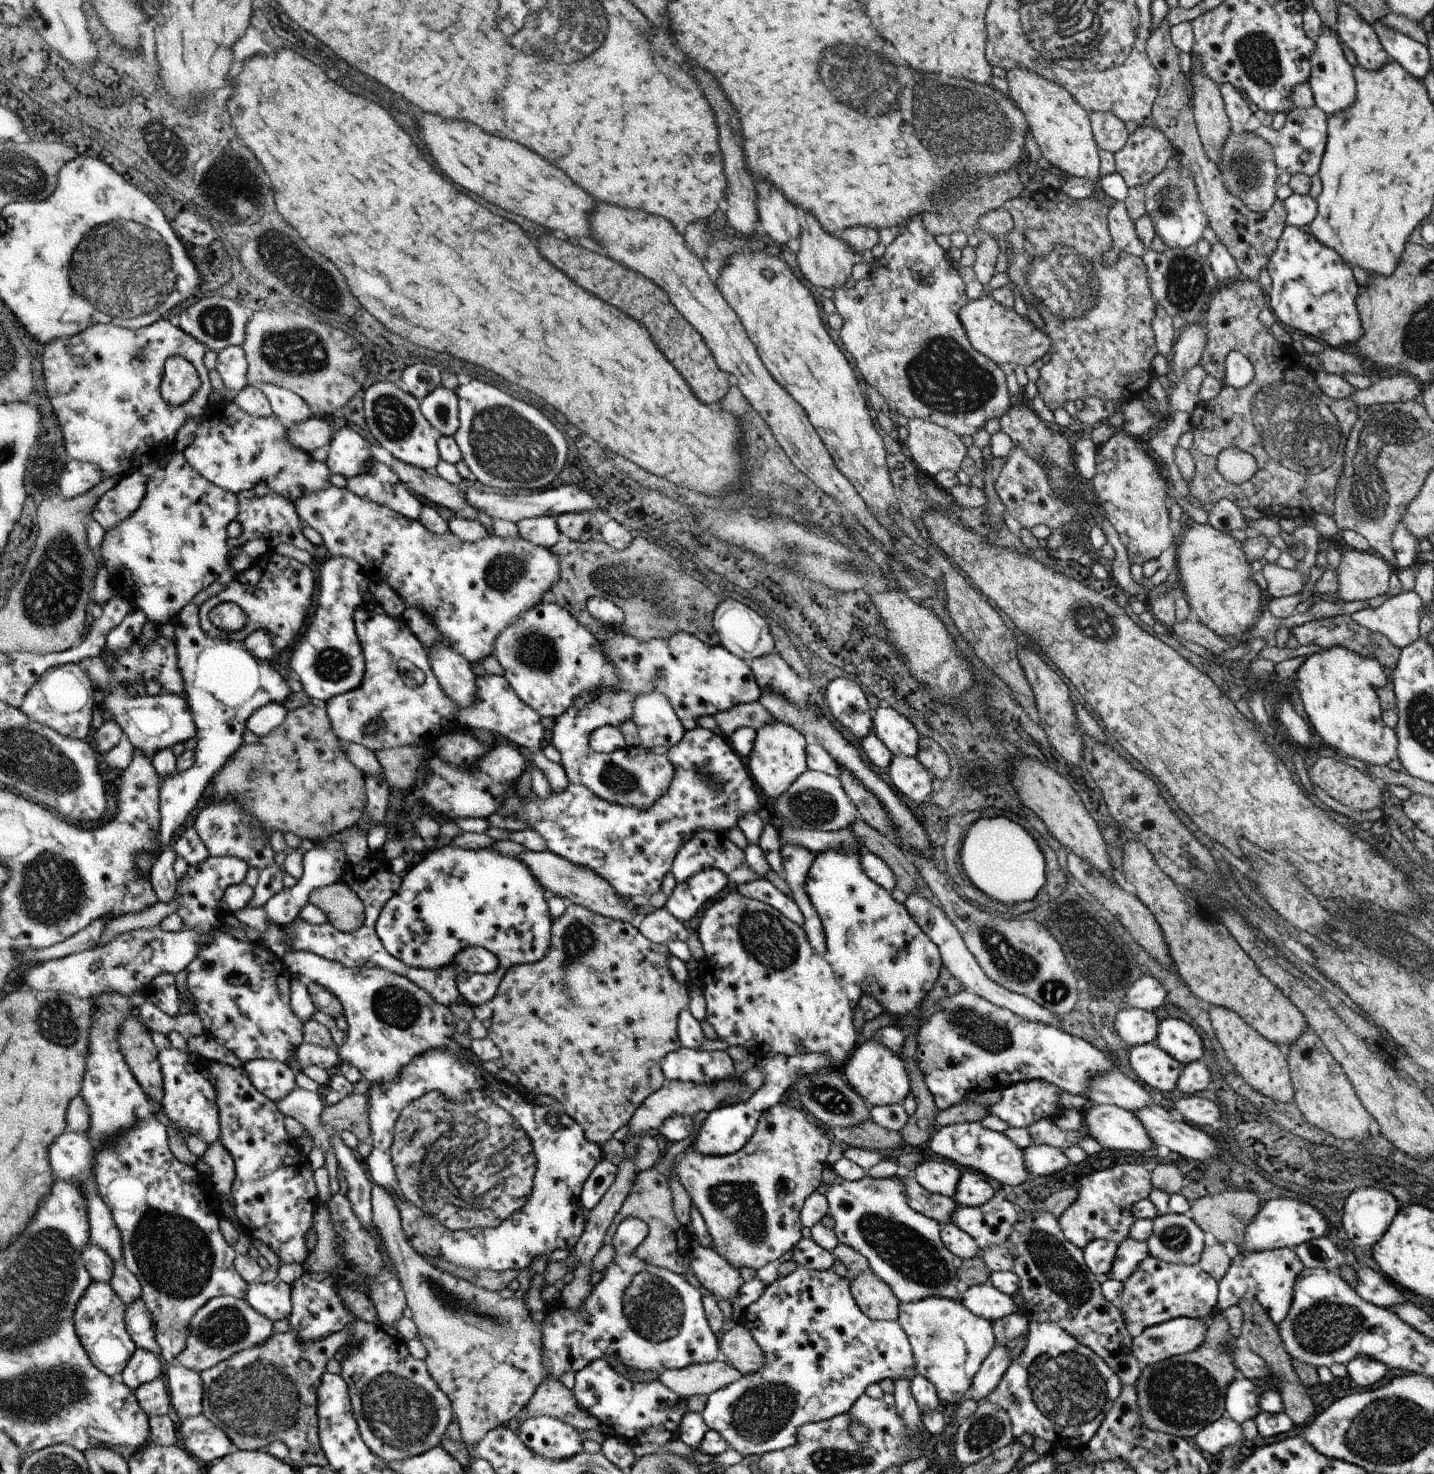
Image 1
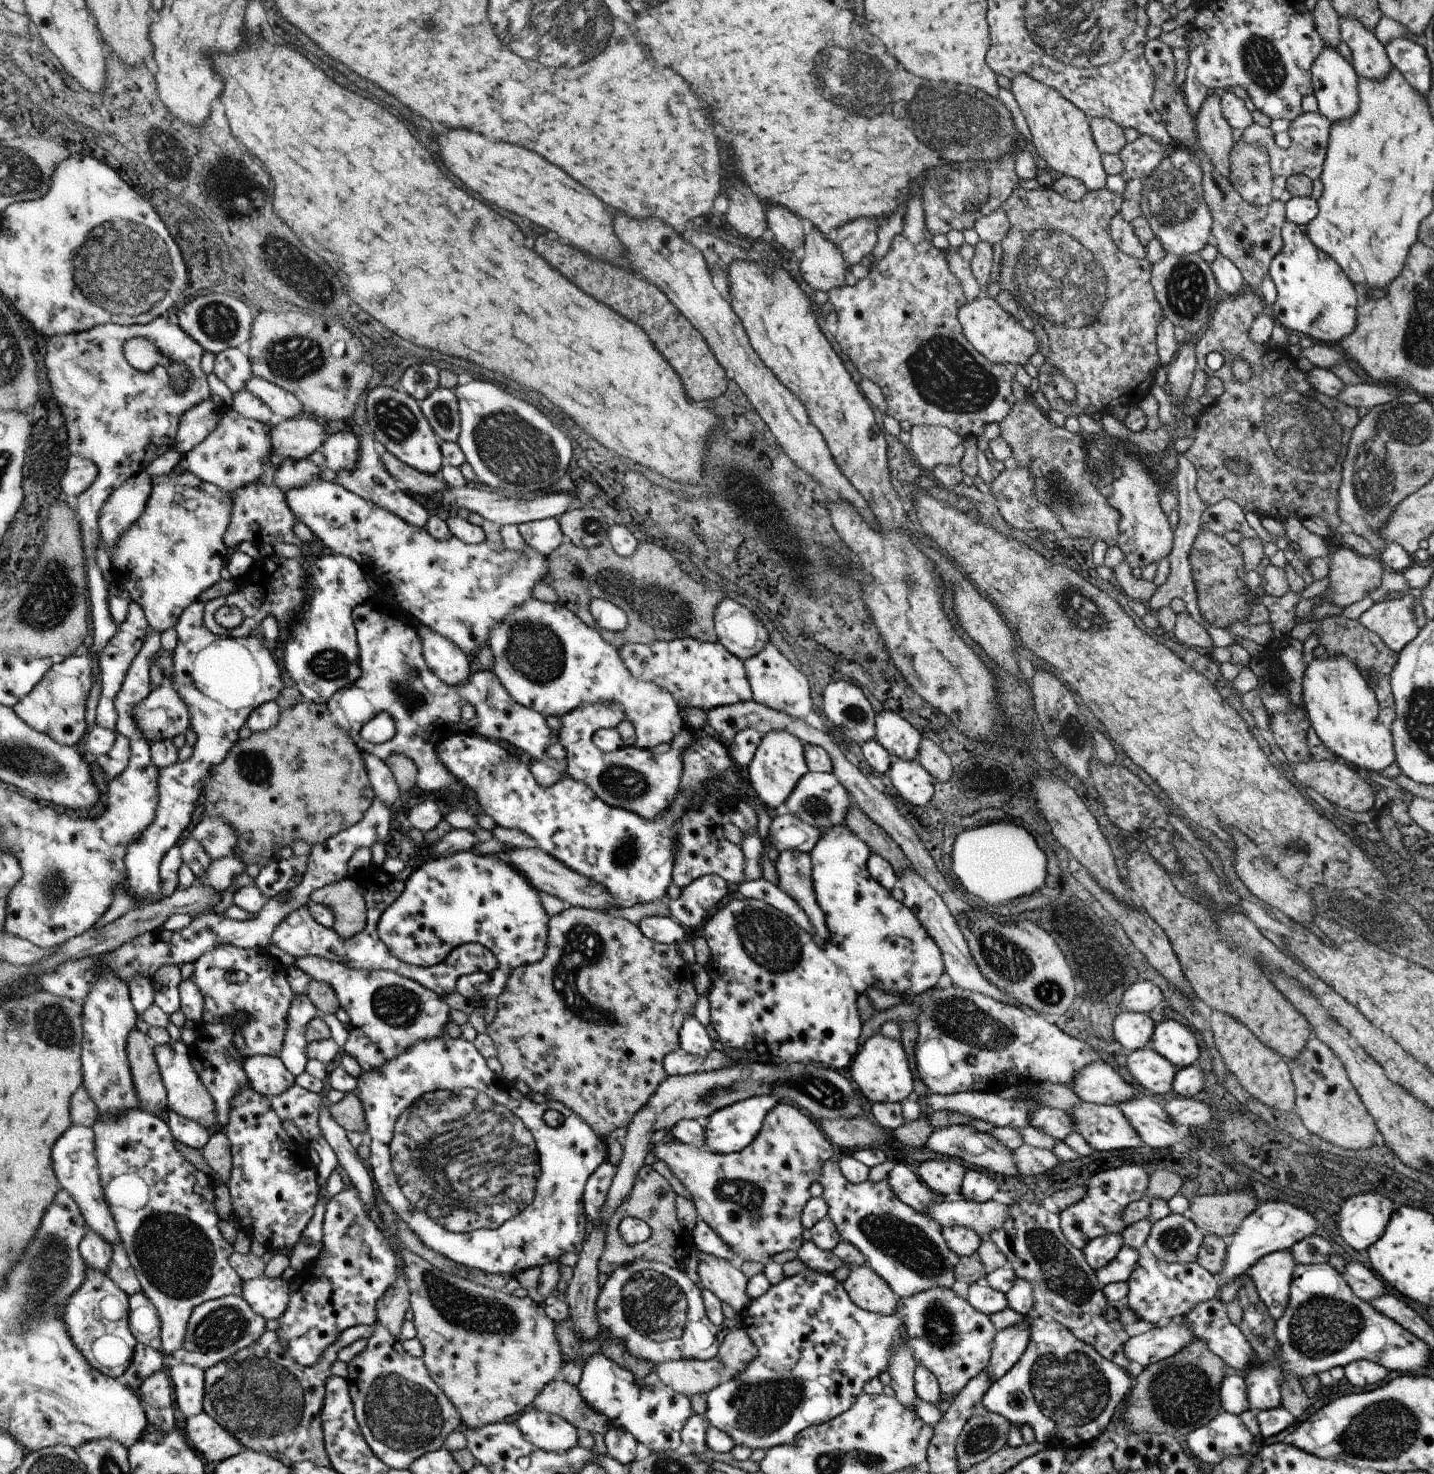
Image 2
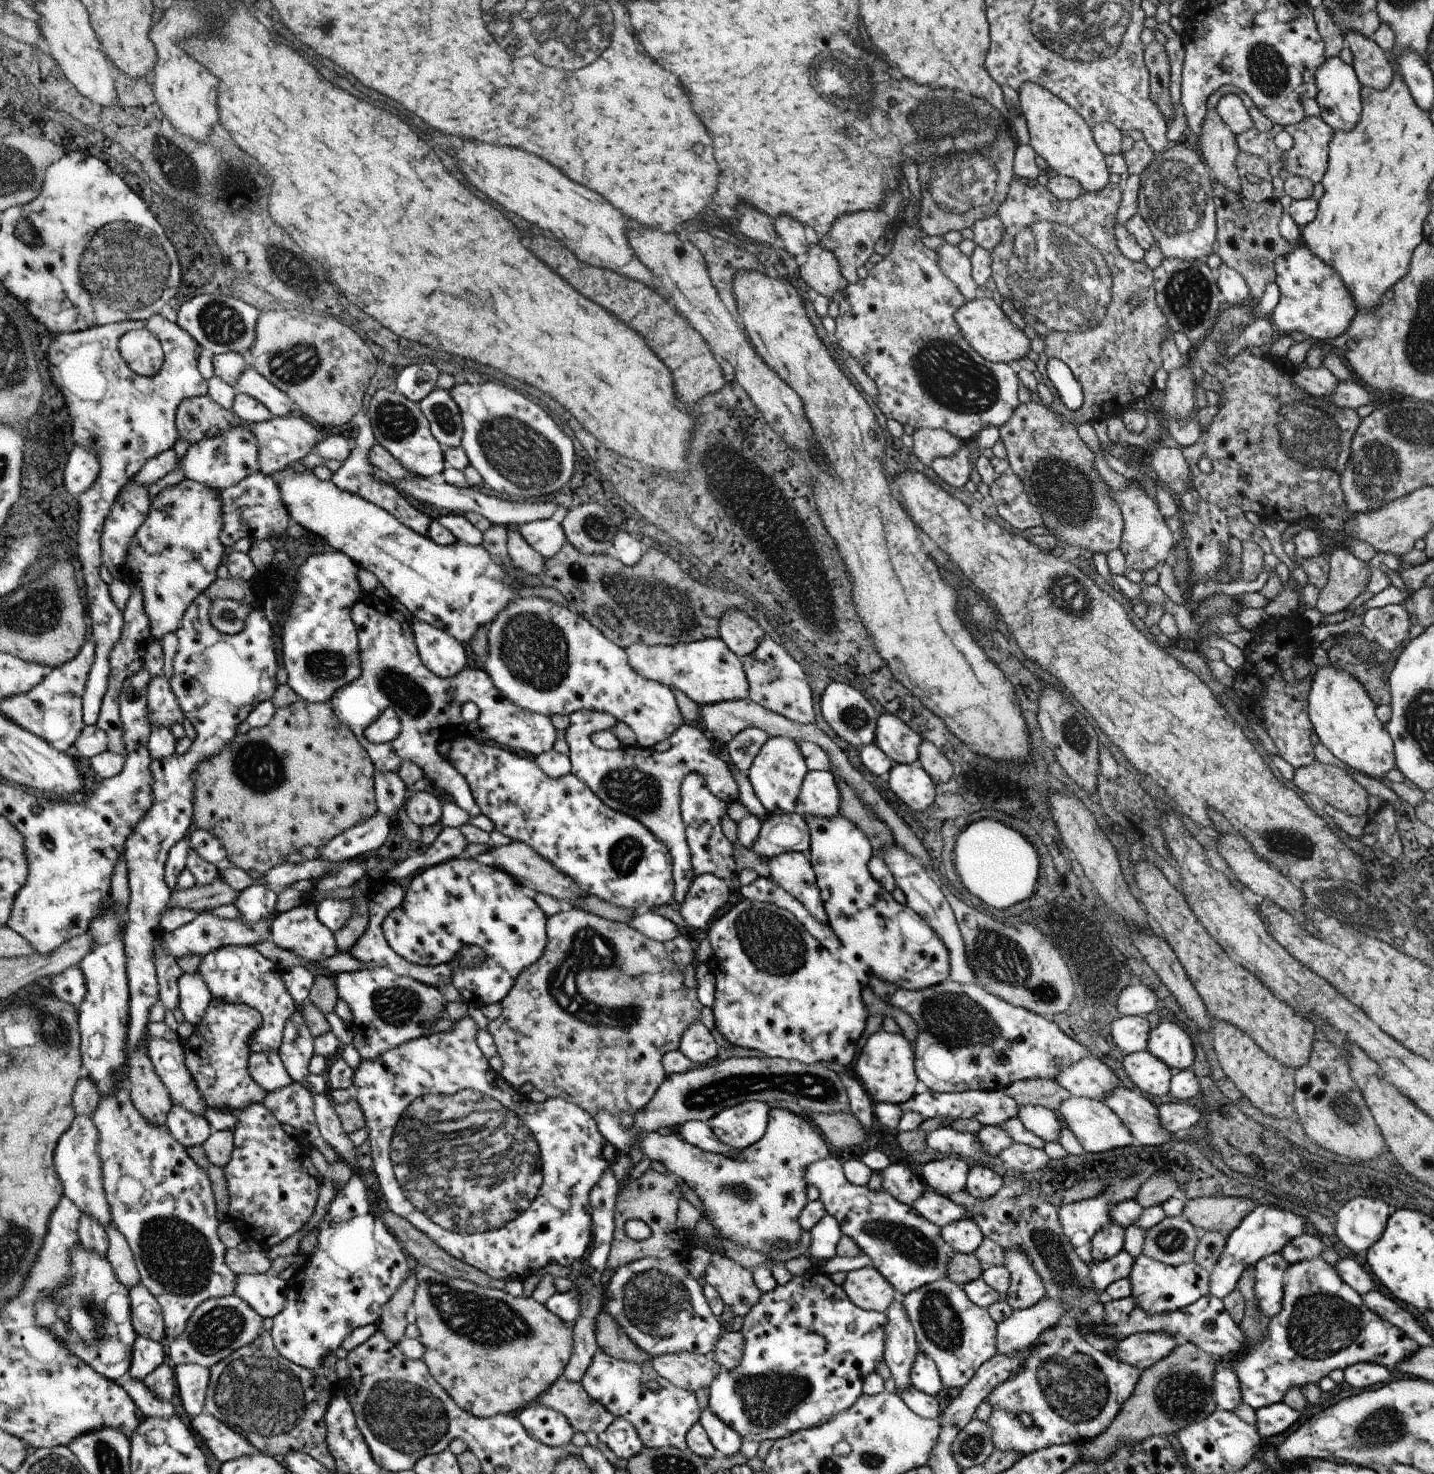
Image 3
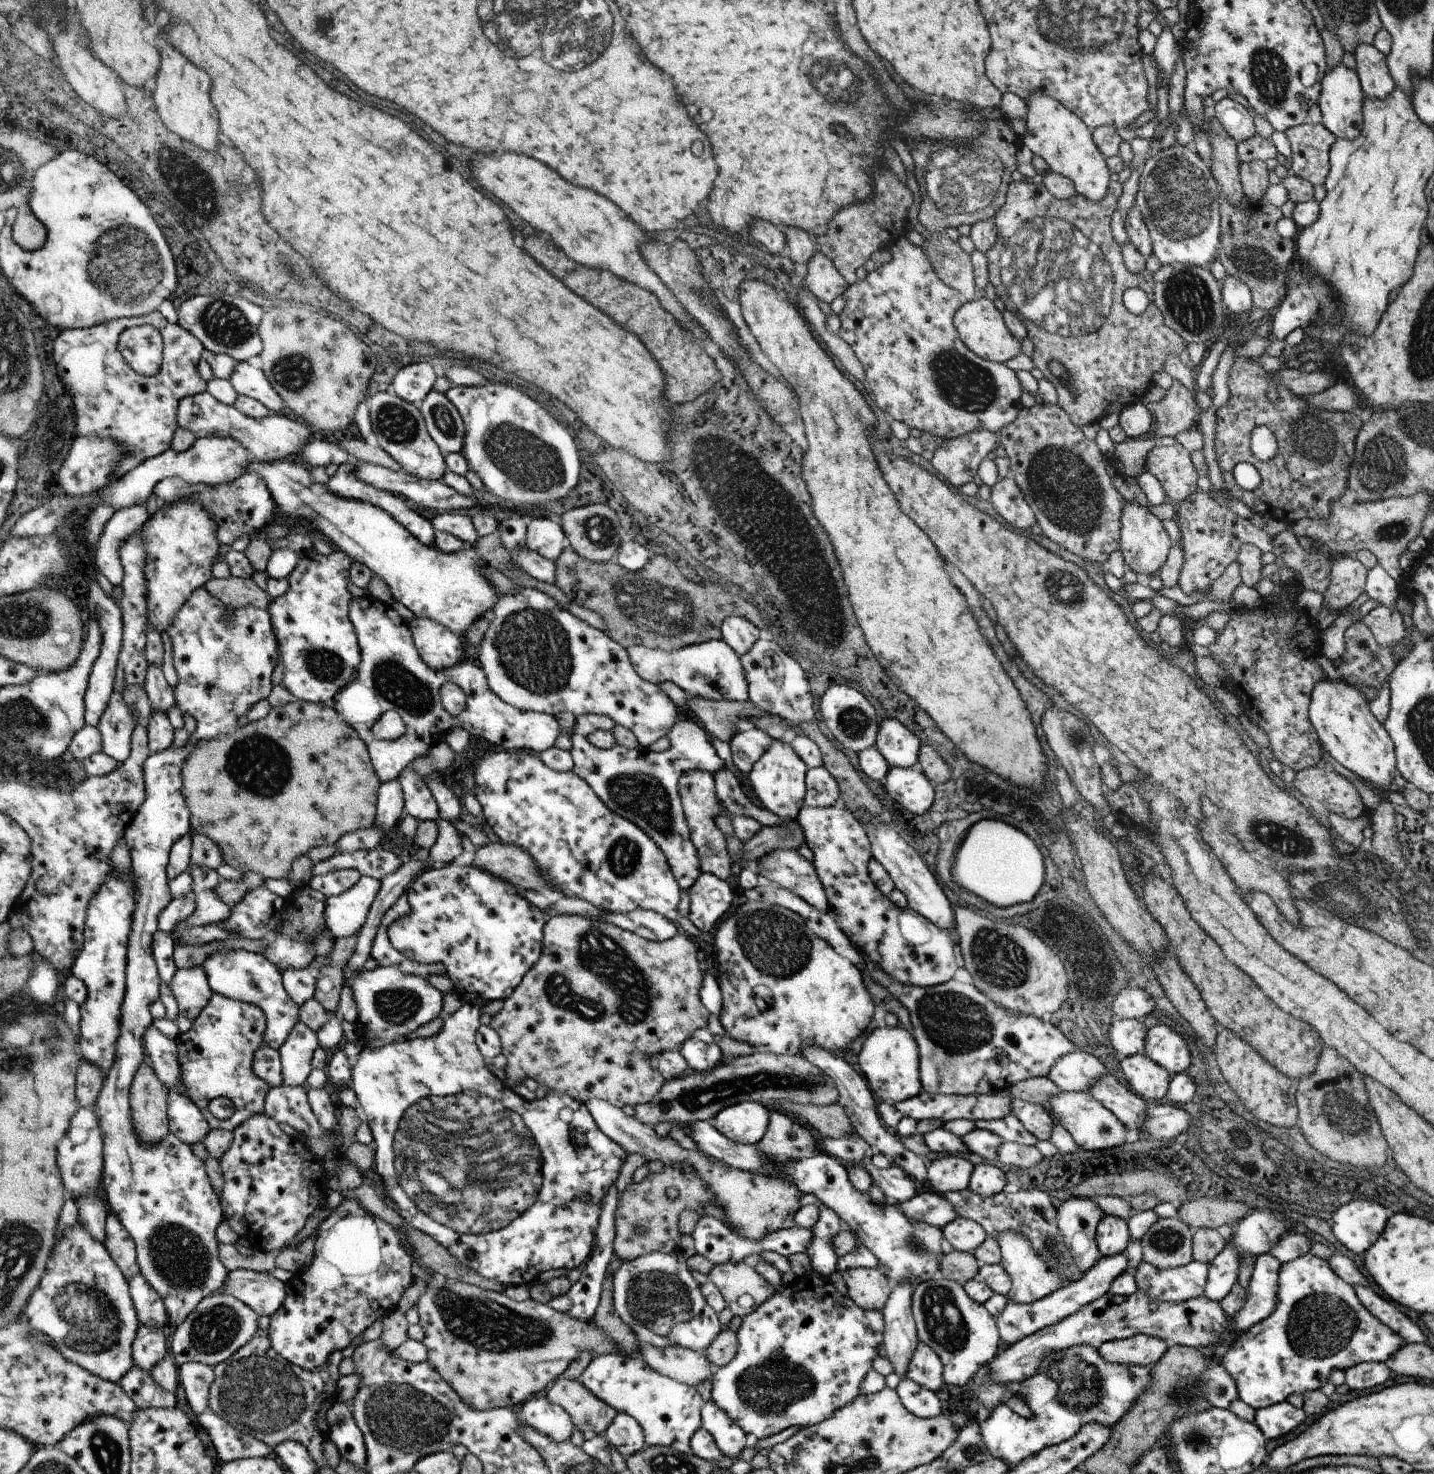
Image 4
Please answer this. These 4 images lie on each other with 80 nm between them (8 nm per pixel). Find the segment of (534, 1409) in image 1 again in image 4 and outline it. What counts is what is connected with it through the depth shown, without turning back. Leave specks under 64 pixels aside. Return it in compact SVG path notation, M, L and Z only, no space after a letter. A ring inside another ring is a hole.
M560 1376L546 1397L548 1402L567 1410L576 1428L582 1432L592 1430L600 1435L618 1416L615 1409L603 1399L596 1398L580 1380L571 1381Z

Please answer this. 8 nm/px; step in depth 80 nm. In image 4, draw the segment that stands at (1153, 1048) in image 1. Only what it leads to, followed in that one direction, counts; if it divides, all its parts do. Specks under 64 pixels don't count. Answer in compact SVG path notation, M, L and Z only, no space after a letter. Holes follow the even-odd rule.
M1146 1053L1133 1054L1120 1058L1122 1070L1132 1090L1154 1102L1164 1098L1172 1075Z

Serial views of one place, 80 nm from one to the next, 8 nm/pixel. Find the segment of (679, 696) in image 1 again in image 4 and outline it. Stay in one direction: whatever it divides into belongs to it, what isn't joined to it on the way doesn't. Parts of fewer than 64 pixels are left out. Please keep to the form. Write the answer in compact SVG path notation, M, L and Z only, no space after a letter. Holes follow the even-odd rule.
M723 638L710 639L671 651L644 645L632 645L627 650L630 651L631 663L644 680L658 684L670 681L685 690L692 698L742 702L749 700L750 686L742 658ZM581 714L570 732L573 747L573 771L583 778L610 809L622 818L636 823L651 835L654 842L664 850L671 865L672 874L680 890L688 890L701 875L698 851L691 841L690 827L683 810L679 793L679 778L689 770L707 771L713 776L725 768L718 757L710 734L693 722L678 721L667 734L671 745L668 750L657 753L640 746L638 750L614 746L611 749L595 747L588 737L596 730L613 731L616 721L604 714Z

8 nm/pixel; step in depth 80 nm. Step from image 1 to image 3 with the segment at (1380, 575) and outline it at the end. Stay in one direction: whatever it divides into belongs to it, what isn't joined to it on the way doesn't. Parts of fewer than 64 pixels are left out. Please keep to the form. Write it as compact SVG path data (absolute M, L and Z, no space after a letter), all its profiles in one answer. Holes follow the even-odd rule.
M1339 546L1328 555L1329 577L1319 590L1316 608L1324 614L1346 611L1367 590L1371 579L1370 564L1356 558L1347 546Z

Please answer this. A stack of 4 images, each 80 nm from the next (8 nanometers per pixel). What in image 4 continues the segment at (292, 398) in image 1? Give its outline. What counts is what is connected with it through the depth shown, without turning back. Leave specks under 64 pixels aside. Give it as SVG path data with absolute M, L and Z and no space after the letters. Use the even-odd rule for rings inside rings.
M240 361L236 365L229 381L238 395L246 395L265 404L270 414L276 414L286 406L284 398L276 392L263 370L253 367L246 361Z

